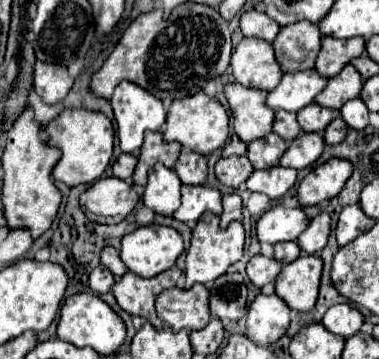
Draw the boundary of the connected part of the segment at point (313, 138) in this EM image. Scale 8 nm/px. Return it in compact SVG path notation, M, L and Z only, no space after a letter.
M300 133L290 145L286 155L282 157L282 167L304 169L312 167L324 151L324 137L320 133Z

